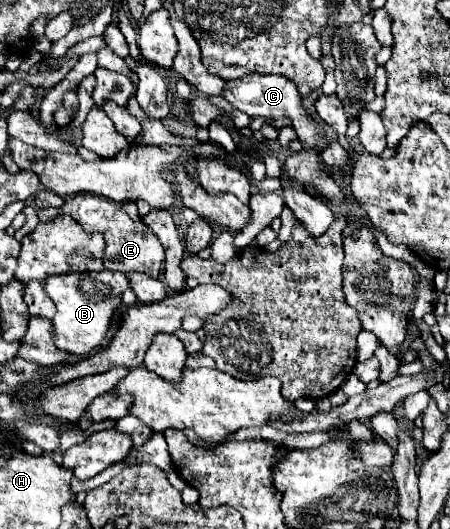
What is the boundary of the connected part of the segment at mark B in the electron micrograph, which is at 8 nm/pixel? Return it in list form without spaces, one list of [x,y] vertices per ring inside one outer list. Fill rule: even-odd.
[[[101,270],[93,274],[61,274],[47,278],[43,286],[57,308],[51,320],[55,346],[69,354],[87,356],[101,348],[101,340],[113,322],[113,312],[121,306],[121,294],[129,288],[129,280],[121,272]]]

